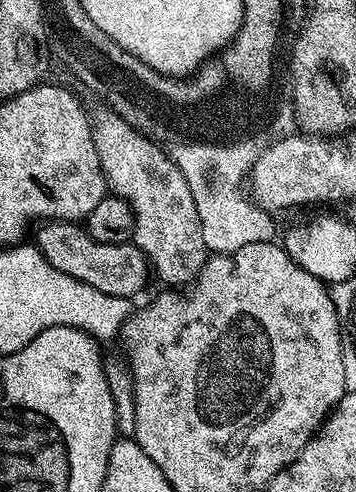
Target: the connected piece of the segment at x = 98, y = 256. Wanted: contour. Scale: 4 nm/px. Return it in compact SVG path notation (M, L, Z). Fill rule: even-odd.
M62 219L48 220L39 227L37 244L47 256L47 261L61 271L114 297L131 299L134 298L134 293L139 293L146 287L147 273L149 277L147 257L131 241L101 243L90 237L82 224Z

